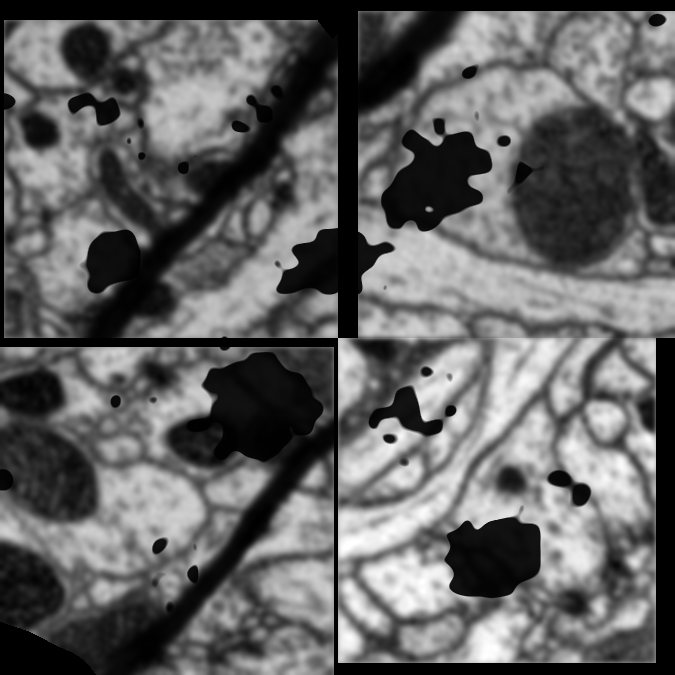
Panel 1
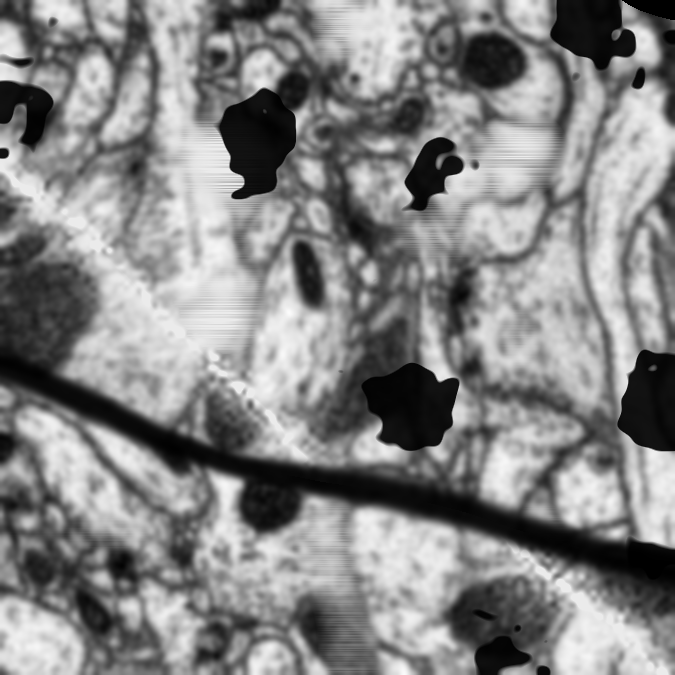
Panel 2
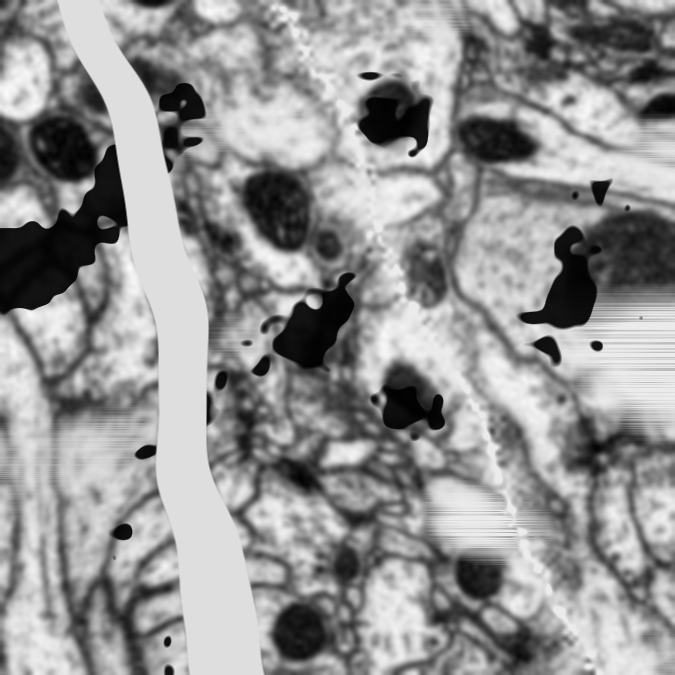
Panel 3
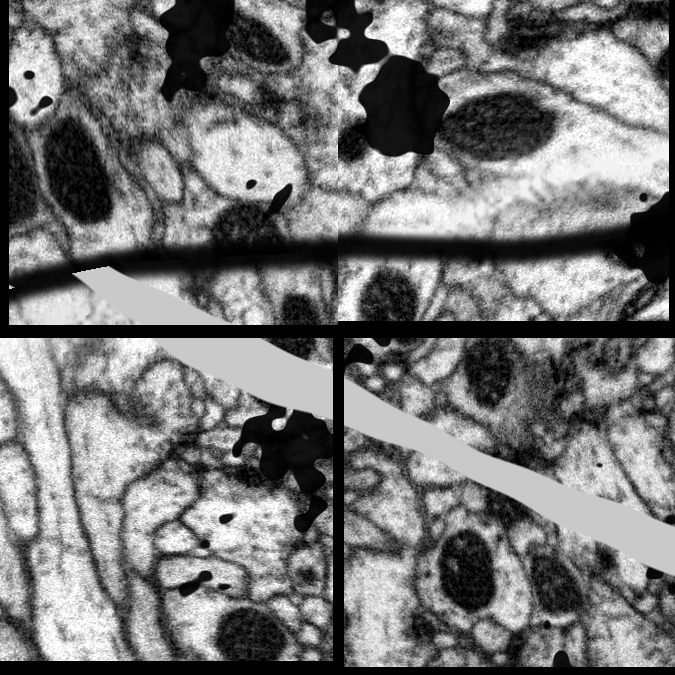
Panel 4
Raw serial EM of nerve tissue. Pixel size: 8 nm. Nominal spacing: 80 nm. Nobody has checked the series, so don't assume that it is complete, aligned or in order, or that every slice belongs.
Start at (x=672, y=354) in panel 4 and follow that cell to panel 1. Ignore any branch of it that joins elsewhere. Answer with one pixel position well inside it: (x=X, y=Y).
(x=653, y=98)

